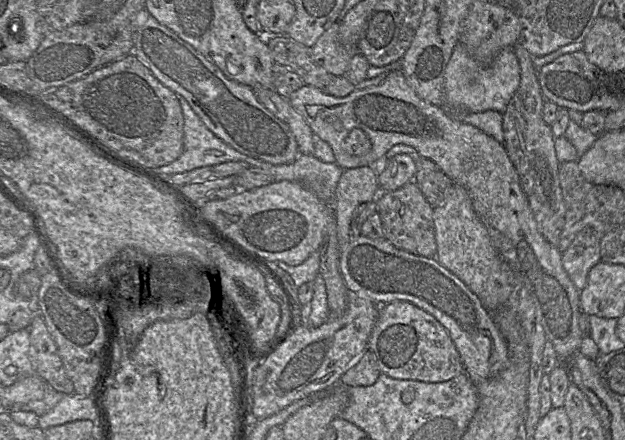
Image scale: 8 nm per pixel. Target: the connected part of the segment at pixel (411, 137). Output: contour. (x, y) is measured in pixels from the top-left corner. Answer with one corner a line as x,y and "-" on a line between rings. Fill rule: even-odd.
401,69
388,72
381,84
354,91
346,97
334,97
324,90
304,84
287,99
293,108
305,118
315,137
331,146
336,163
342,169
370,166
393,146
404,144
414,148
418,156
434,162
454,184
463,187
470,197
475,213
485,225
493,246
519,277
531,296
535,305
536,318
544,329
546,340
553,344
558,363
566,361
575,352
579,352
584,336
579,325
580,317
583,314
580,307
580,291
574,286
562,266
562,253
556,246
548,243
540,233
521,188
518,174
503,144
472,125
456,121
444,107
423,101
407,83
-
355,128
363,130
371,142
370,151
361,156
348,154
343,149
345,138

